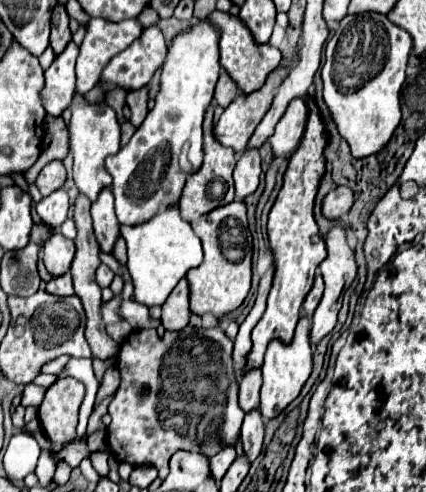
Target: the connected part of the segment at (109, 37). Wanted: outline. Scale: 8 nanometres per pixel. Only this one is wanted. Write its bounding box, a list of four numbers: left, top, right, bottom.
[77,17,143,93]

